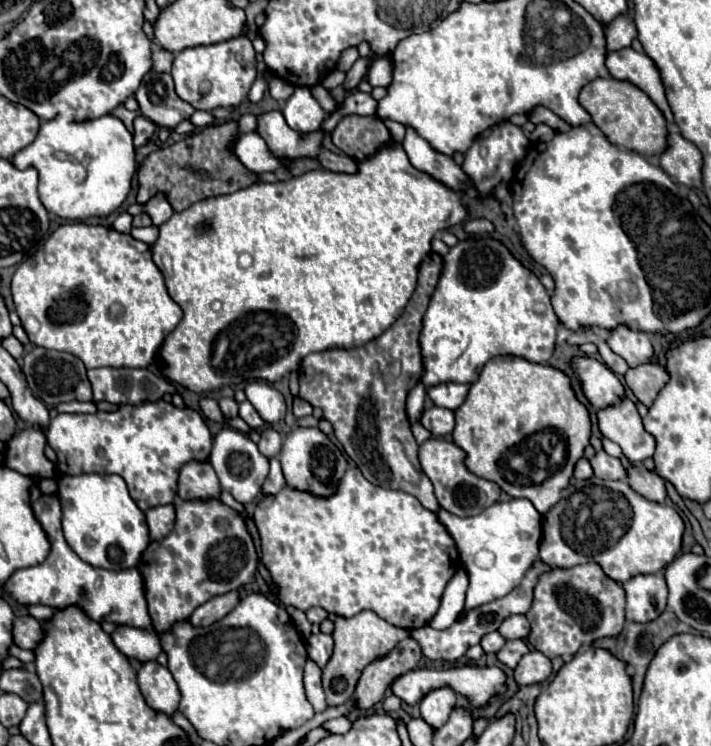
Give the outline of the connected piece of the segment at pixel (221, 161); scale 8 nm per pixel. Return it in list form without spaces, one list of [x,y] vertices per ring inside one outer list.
[[[230,120],[220,126],[208,126],[198,134],[188,136],[186,140],[152,152],[148,158],[144,158],[144,162],[138,168],[138,202],[146,202],[162,190],[168,196],[172,208],[176,212],[182,212],[198,200],[220,194],[232,194],[240,188],[258,182],[256,174],[244,168],[242,162],[232,152],[228,152],[228,142],[236,138],[236,122]]]

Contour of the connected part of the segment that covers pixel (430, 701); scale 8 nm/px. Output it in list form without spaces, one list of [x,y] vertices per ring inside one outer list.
[[[438,688],[420,702],[420,718],[434,730],[442,728],[454,710],[456,694],[450,688]]]

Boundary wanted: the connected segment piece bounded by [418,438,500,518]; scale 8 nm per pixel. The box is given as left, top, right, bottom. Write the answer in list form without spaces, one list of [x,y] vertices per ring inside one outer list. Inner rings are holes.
[[[430,438],[426,440],[422,446],[420,446],[420,464],[422,464],[422,470],[426,472],[426,476],[432,480],[434,484],[434,492],[436,492],[436,498],[438,498],[438,504],[456,514],[456,516],[476,516],[480,514],[482,510],[486,510],[488,506],[492,506],[498,496],[500,496],[500,486],[490,482],[490,480],[484,480],[476,474],[472,474],[464,460],[466,460],[466,452],[450,442],[450,440],[442,440],[442,438]]]

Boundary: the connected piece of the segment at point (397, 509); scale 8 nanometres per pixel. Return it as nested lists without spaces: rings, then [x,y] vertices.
[[[348,468],[346,470],[344,478],[338,484],[336,494],[330,496],[330,498],[318,498],[318,496],[308,494],[308,492],[300,492],[300,490],[292,490],[292,488],[282,488],[274,496],[264,496],[258,502],[256,510],[254,510],[254,524],[256,524],[258,534],[260,534],[262,562],[264,562],[266,570],[270,572],[270,578],[272,578],[274,586],[278,588],[276,596],[284,606],[294,606],[298,610],[308,610],[312,606],[320,606],[328,614],[344,616],[344,618],[350,618],[350,616],[354,616],[362,610],[372,610],[380,618],[384,618],[386,622],[390,622],[394,626],[400,626],[400,628],[406,628],[406,630],[422,628],[432,620],[434,612],[438,610],[442,592],[444,592],[446,584],[450,582],[450,578],[454,576],[454,572],[458,570],[458,562],[460,562],[460,556],[458,556],[458,550],[456,550],[456,544],[454,544],[452,536],[446,532],[446,526],[438,520],[438,516],[434,512],[422,508],[422,504],[418,504],[418,500],[414,496],[410,496],[402,490],[386,490],[386,488],[370,484],[358,468]]]

